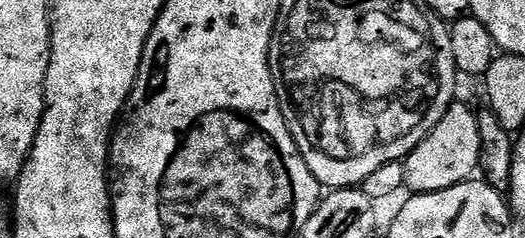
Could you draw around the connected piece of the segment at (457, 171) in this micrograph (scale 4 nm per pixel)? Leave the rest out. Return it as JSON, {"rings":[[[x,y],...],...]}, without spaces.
{"rings":[[[454,103],[429,131],[426,139],[422,139],[422,143],[418,143],[418,147],[414,147],[414,151],[408,154],[404,161],[404,183],[409,190],[412,188],[413,194],[433,193],[461,185],[479,170],[480,136],[476,119],[477,114],[472,113],[470,106]]]}

